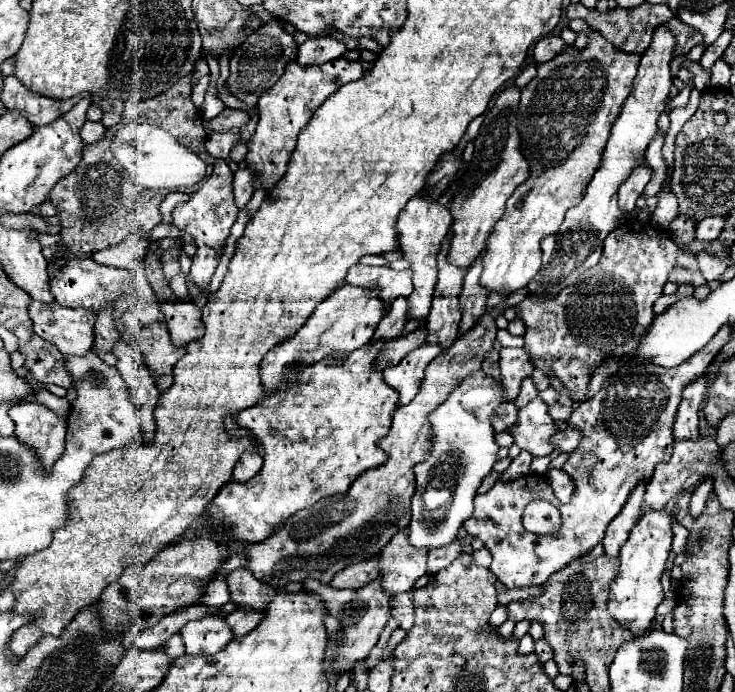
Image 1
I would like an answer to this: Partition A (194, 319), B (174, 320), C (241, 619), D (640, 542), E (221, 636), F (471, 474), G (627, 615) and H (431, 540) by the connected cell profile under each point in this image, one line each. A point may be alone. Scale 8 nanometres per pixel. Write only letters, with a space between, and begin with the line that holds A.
A B
C
D G
E
F H

